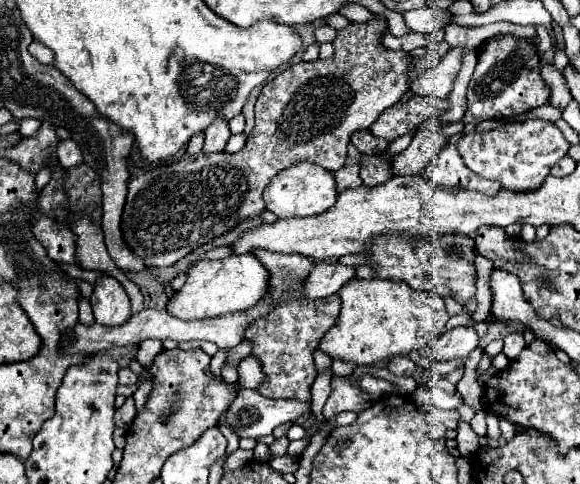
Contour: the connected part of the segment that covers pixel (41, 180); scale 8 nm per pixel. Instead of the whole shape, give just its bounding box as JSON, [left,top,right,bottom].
[35,165,60,192]

